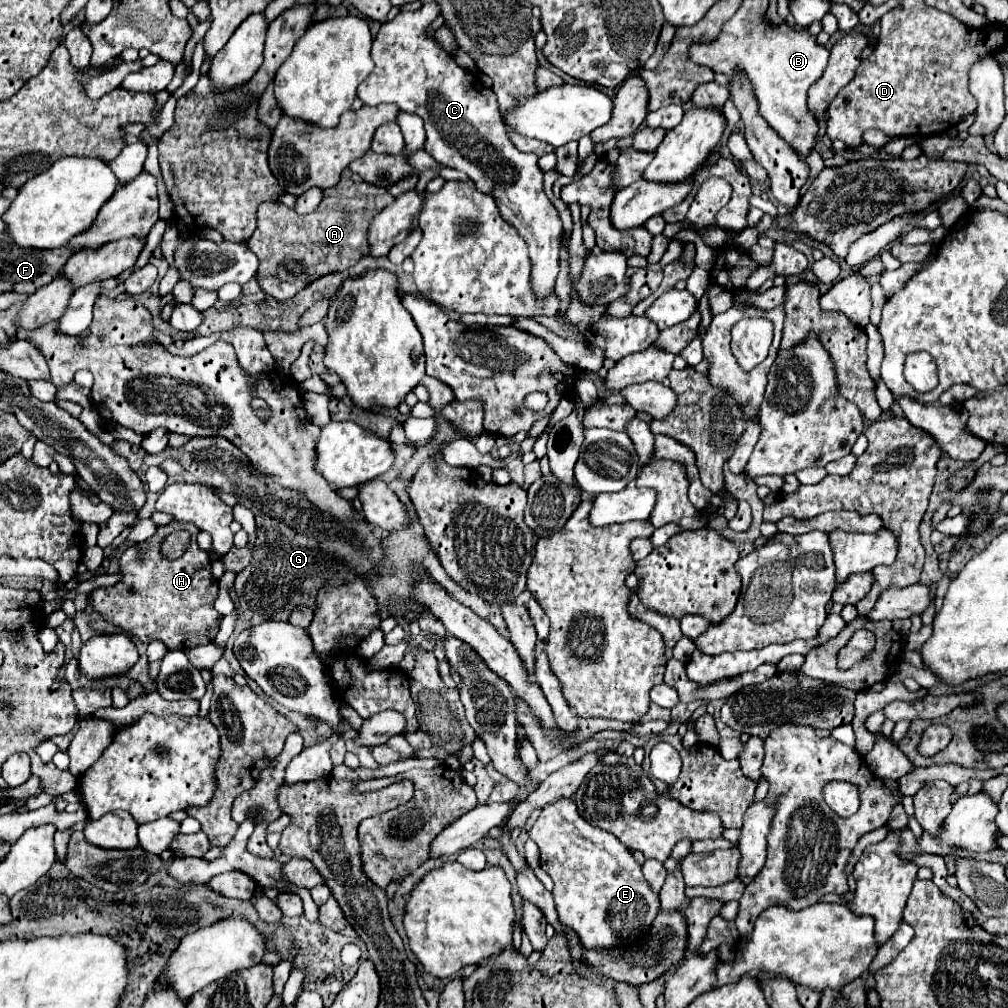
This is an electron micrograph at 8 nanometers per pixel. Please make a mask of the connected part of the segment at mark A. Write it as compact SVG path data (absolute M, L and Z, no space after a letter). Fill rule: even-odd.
M345 169L341 181L333 187L333 197L327 195L321 209L311 215L297 215L283 203L263 205L263 209L259 209L259 225L247 241L247 247L259 257L257 281L261 289L277 301L287 301L315 279L347 271L361 257L371 255L367 241L369 225L375 215L393 201L393 195L385 187L371 185Z

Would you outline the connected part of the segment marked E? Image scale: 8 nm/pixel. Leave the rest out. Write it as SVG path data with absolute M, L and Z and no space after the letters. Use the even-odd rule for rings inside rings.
M571 799L557 801L555 805L547 805L541 809L539 819L531 829L531 839L539 845L541 851L541 867L551 875L555 887L555 905L559 919L579 933L585 949L591 951L607 951L623 945L631 945L649 933L655 917L659 915L659 893L651 889L645 881L641 865L635 861L633 853L611 833L589 825L579 813Z

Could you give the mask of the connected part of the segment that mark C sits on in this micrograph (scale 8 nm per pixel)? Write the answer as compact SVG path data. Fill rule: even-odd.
M431 1L417 11L401 11L393 21L381 25L371 49L375 69L359 85L357 97L363 105L395 103L401 111L415 113L425 121L425 151L435 161L467 173L479 191L495 197L503 219L511 221L529 245L535 295L547 297L559 273L559 237L563 225L557 209L543 191L543 171L537 165L539 157L535 153L523 153L511 143L503 129L493 89L481 87L479 79L471 71L461 69L443 49L435 33L429 33L439 13L439 3Z

